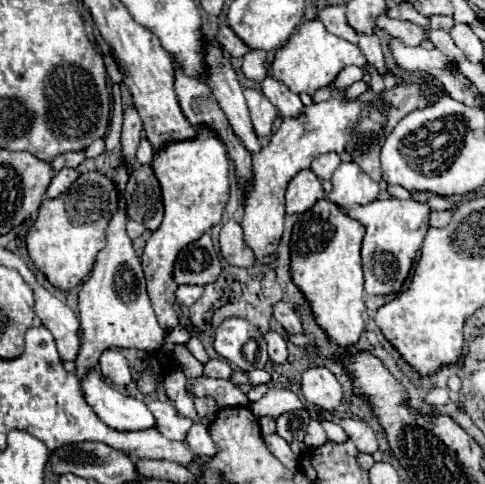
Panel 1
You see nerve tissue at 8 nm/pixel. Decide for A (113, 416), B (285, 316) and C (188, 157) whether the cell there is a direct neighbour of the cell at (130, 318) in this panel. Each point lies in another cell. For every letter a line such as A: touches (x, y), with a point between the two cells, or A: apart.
A: touches (86, 372)
B: apart
C: touches (150, 300)

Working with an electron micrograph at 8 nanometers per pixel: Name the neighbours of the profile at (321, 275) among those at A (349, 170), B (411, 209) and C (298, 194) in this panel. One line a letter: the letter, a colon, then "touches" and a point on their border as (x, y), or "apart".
A: touches (336, 203)
B: touches (360, 248)
C: touches (313, 205)

